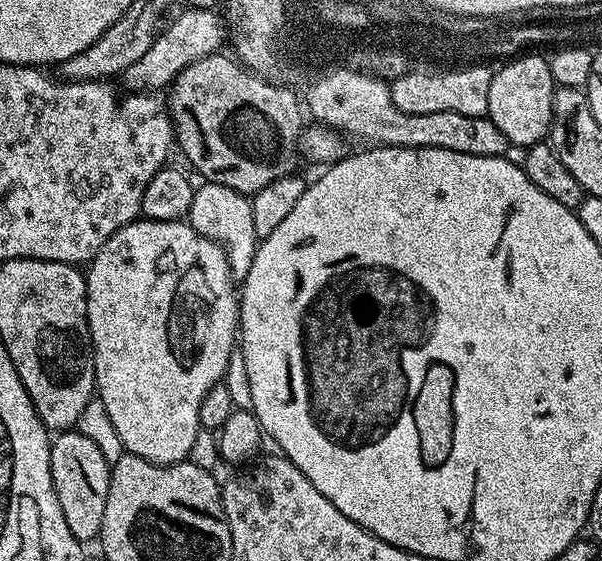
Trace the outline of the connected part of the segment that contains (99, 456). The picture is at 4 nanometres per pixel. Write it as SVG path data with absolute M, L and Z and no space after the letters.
M74 428L58 433L50 441L49 455L51 456L51 480L55 484L55 496L59 500L59 508L63 508L63 520L67 520L67 528L71 528L71 536L82 544L96 539L103 528L103 512L107 509L107 488L109 487L109 472L111 463L105 459L103 452L92 440L87 440L81 431Z

